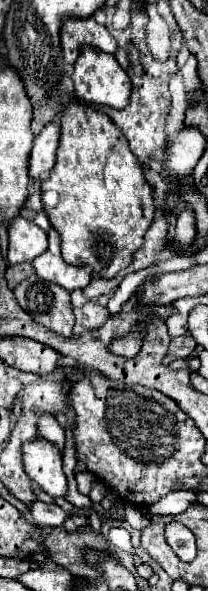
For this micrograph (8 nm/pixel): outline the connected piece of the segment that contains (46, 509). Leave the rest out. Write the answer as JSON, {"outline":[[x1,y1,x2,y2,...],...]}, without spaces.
{"outline":[[32,501,28,505,28,511,32,515,32,521,40,527,60,527,70,513,66,513,62,507,56,503,42,503,42,501]]}

